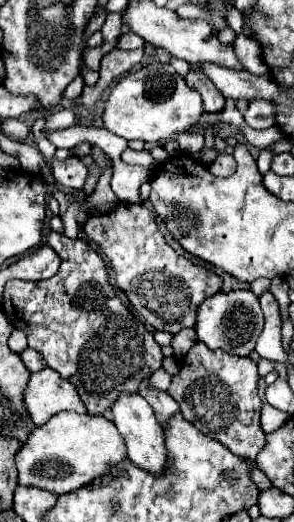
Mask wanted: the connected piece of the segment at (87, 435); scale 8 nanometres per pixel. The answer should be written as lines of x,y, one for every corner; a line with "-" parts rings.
64,411
42,427
36,427
16,455
18,483
54,491
58,495
90,485
112,467
126,461
126,443
114,423
102,415
78,415

